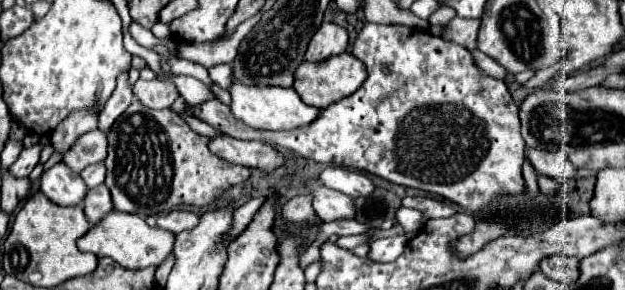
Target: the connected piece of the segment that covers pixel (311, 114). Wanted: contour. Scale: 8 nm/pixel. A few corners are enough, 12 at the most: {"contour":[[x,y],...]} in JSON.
{"contour":[[231,78],[231,112],[259,130],[313,122],[293,88]]}

